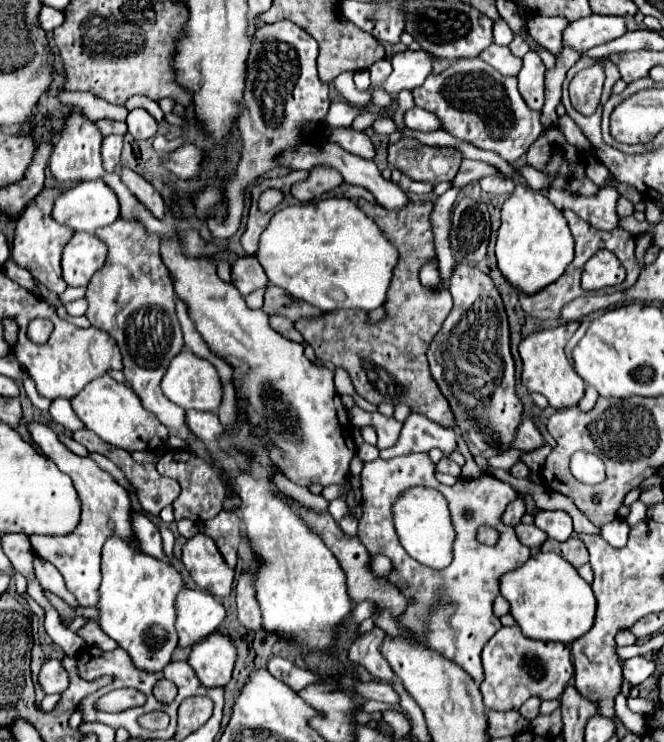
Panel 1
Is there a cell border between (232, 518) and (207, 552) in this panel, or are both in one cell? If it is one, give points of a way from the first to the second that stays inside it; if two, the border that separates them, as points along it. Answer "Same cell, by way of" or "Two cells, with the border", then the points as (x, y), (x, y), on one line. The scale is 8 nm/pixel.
Two cells, with the border (208, 536), (216, 543), (226, 564), (234, 569)

